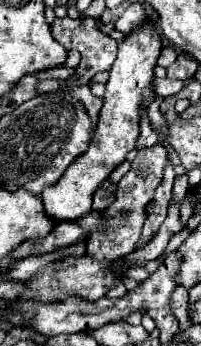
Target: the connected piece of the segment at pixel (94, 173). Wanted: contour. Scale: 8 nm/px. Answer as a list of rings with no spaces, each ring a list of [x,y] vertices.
[[[145,24],[139,30],[135,28],[131,34],[125,36],[123,42],[119,42],[119,54],[109,72],[109,80],[105,84],[103,108],[99,112],[95,134],[87,152],[81,154],[81,158],[77,158],[77,162],[73,162],[69,170],[65,170],[65,174],[57,184],[41,192],[45,214],[49,218],[57,222],[77,220],[90,212],[95,190],[109,178],[113,168],[117,168],[125,160],[127,152],[135,148],[139,138],[141,110],[149,108],[149,104],[157,98],[153,90],[153,82],[155,82],[155,66],[159,54],[161,54],[161,38],[155,32],[153,24],[151,26]]]

